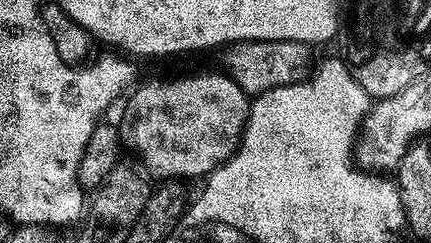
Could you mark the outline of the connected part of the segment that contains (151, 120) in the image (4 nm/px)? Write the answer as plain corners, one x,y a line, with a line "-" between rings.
193,71
190,75
173,75
170,79
149,79
146,83
138,82
132,88
129,104
125,107
123,135
128,146
130,143
141,154
140,162
150,176
158,175
161,181
190,181
196,175
208,177
237,150
245,122
249,119
251,99
232,75
221,71

